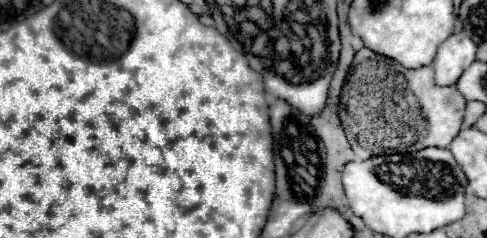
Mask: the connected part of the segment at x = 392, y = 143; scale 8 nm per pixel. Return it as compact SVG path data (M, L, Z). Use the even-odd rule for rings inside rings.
M360 49L352 61L350 73L342 87L340 97L340 121L346 131L346 137L352 145L352 151L358 159L366 161L370 157L392 155L392 153L414 153L424 147L448 147L452 139L458 135L464 119L466 99L460 91L452 87L438 87L434 83L434 69L420 67L420 69L404 69L400 63L382 57L370 49Z

